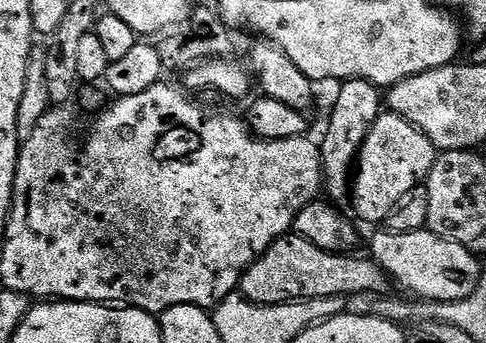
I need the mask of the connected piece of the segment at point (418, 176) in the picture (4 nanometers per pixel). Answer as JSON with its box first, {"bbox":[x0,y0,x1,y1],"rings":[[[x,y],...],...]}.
{"bbox":[348,111,439,225],"rings":[[[383,111],[368,130],[356,157],[356,171],[348,192],[348,204],[354,207],[353,215],[366,224],[381,225],[396,201],[425,181],[439,155],[439,149],[415,124],[394,112]]]}

